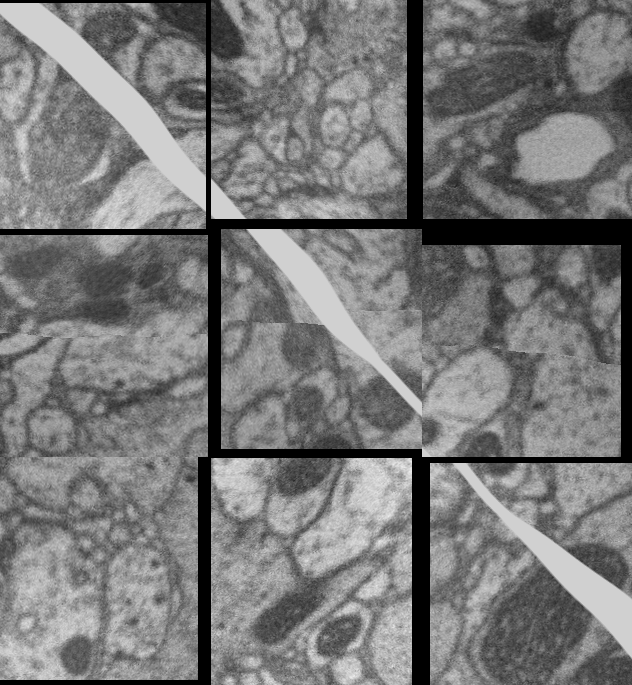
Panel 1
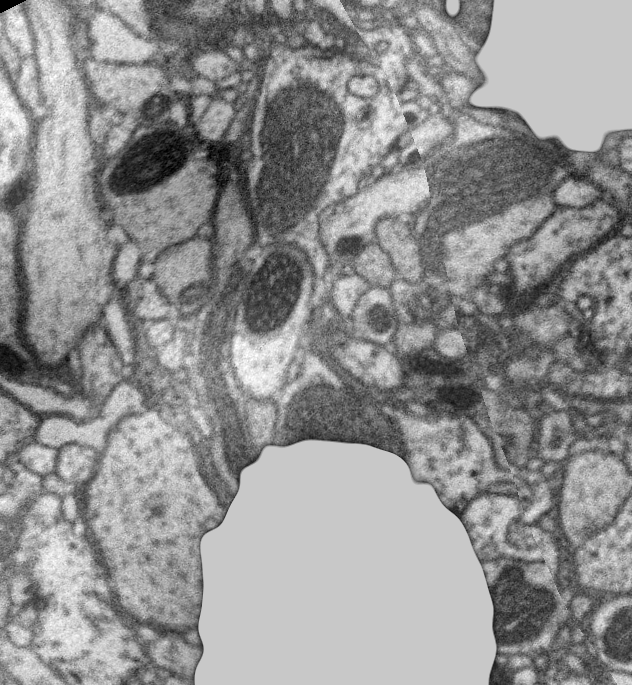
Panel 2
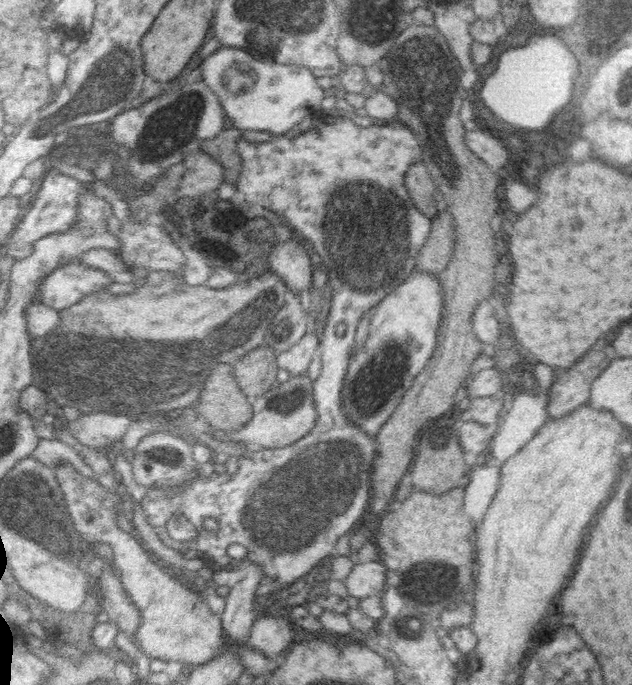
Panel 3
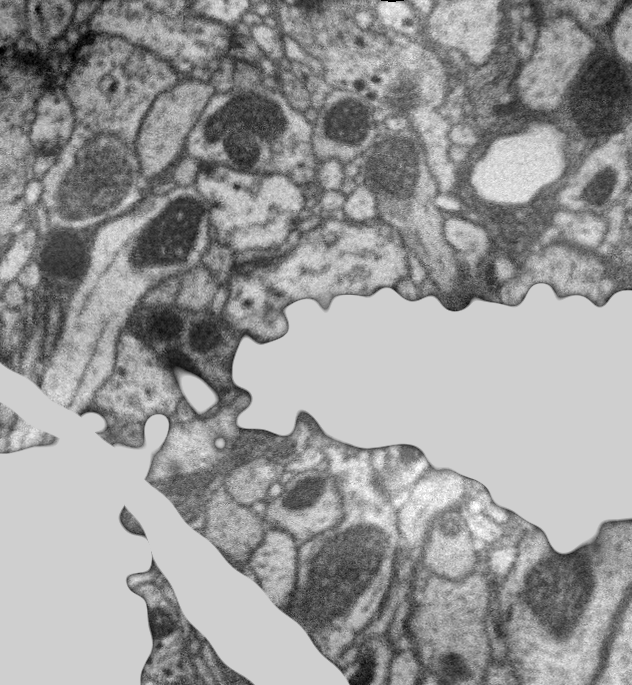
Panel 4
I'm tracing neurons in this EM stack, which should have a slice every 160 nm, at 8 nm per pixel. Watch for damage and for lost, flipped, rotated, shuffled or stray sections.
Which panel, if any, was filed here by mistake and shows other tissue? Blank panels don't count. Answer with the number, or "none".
none

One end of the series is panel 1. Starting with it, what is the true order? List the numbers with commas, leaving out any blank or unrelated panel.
1, 4, 3, 2

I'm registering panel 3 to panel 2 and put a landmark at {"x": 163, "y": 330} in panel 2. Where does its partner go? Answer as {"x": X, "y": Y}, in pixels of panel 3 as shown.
{"x": 479, "y": 414}

